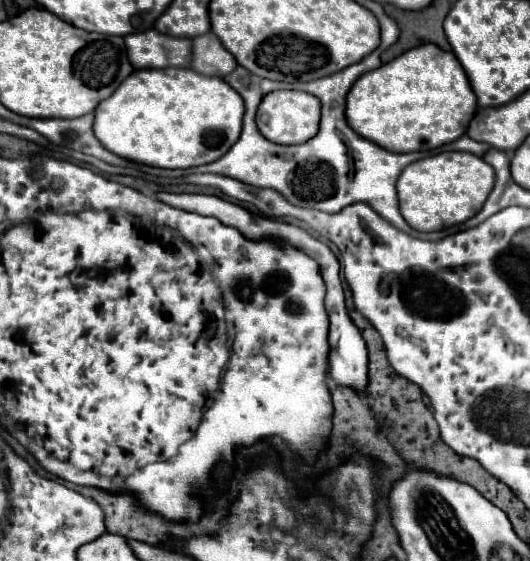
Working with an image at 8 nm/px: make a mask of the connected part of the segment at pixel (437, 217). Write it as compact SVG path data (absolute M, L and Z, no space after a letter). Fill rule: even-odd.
M443 151L405 167L397 181L401 213L417 231L441 231L465 223L483 207L493 189L493 181L495 173L481 157L461 151Z

